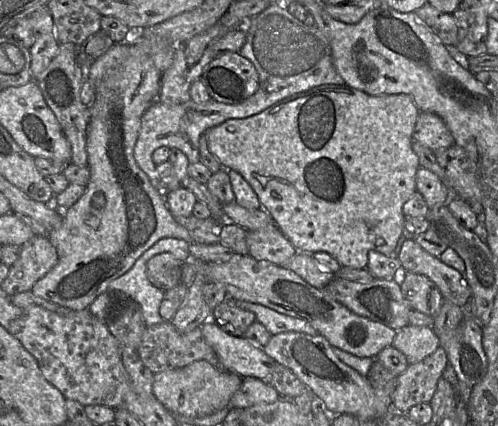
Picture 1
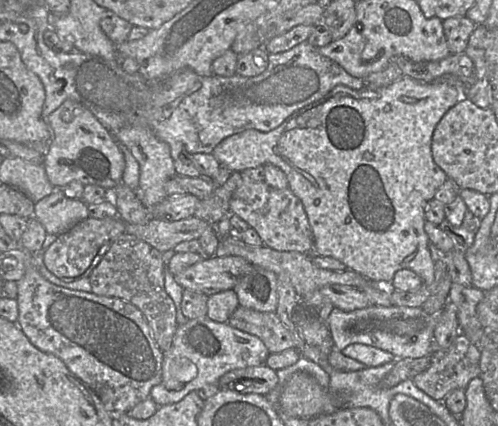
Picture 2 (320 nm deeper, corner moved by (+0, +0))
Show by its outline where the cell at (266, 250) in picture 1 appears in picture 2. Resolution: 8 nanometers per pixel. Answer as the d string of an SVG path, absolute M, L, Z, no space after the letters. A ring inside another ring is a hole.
M243 179L231 196L229 209L230 214L240 217L258 233L263 246L307 254L314 248L313 232L304 206L289 188L276 189L265 181Z

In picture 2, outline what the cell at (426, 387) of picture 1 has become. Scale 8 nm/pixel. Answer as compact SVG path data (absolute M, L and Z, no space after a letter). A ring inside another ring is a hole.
M460 334L452 345L446 349L434 350L430 355L429 367L412 378L415 385L437 401L443 401L449 392L465 389L468 383L480 375L481 349Z

